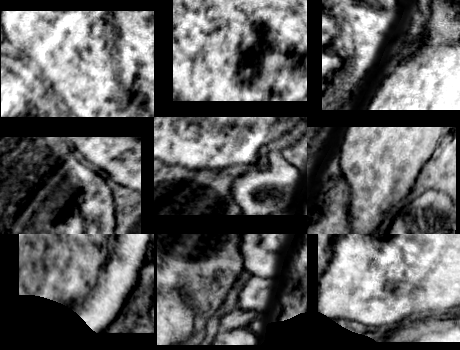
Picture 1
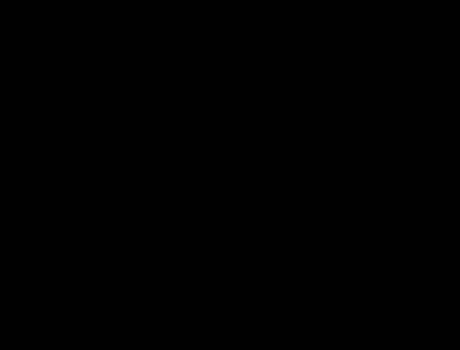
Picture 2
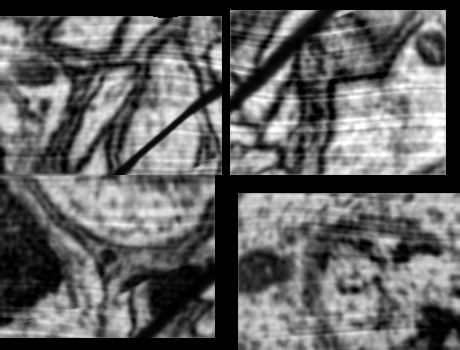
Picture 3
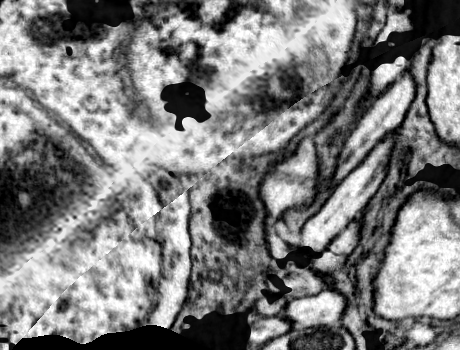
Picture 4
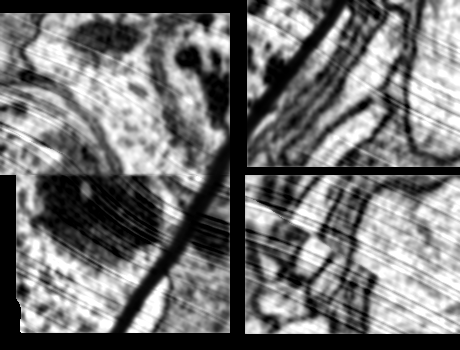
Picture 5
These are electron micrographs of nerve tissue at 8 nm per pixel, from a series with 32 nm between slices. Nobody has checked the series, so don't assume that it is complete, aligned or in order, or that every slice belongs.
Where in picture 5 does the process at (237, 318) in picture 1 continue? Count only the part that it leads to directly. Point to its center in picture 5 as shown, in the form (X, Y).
(261, 328)

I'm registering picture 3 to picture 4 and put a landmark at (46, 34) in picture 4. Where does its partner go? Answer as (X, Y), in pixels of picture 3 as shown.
(253, 277)

